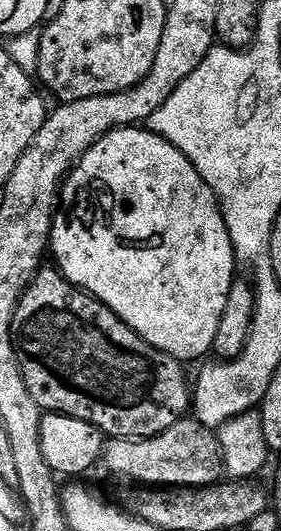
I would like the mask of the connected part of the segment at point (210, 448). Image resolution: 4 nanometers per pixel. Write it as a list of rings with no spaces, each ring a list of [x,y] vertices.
[[[180,418],[167,432],[157,434],[154,438],[109,438],[103,451],[103,466],[121,478],[130,478],[141,482],[145,488],[176,488],[178,486],[211,486],[222,477],[221,446],[217,443],[216,433],[210,427],[199,424],[196,418]]]

